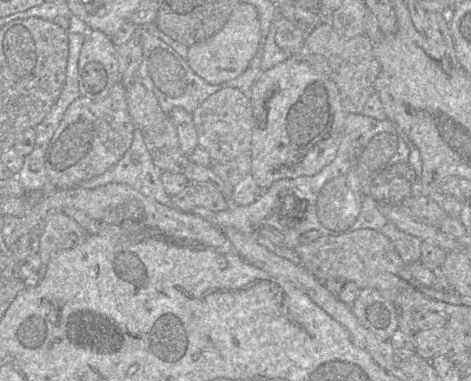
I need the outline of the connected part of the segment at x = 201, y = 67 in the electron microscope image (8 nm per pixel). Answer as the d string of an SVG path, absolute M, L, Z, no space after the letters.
M240 2L228 21L212 37L189 47L186 60L191 69L211 85L219 85L240 76L249 66L260 42L258 10L252 4Z

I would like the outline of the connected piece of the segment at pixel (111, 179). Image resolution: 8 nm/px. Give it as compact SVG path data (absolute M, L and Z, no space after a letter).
M135 130L132 144L123 158L103 174L84 181L78 187L96 188L109 183L127 184L157 202L172 206L171 197L161 181L161 171L153 162L145 144L145 135Z

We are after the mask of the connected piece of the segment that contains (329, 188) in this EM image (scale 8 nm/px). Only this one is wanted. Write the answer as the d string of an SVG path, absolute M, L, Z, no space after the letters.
M363 113L347 114L335 158L316 175L276 181L249 205L230 205L222 212L197 206L191 213L220 229L233 228L255 238L259 229L273 228L284 236L289 249L295 249L300 236L310 230L331 236L358 229L380 230L388 219L380 212L379 203L371 194L371 184L391 165L408 163L409 154L408 144L389 119L376 120Z

